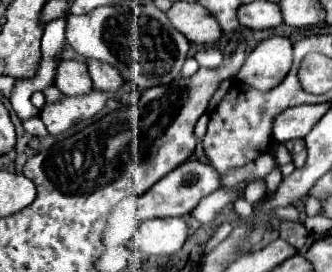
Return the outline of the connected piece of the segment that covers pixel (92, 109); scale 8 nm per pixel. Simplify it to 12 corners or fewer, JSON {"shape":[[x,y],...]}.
{"shape":[[106,91],[62,95],[40,111],[50,135],[96,115]]}

